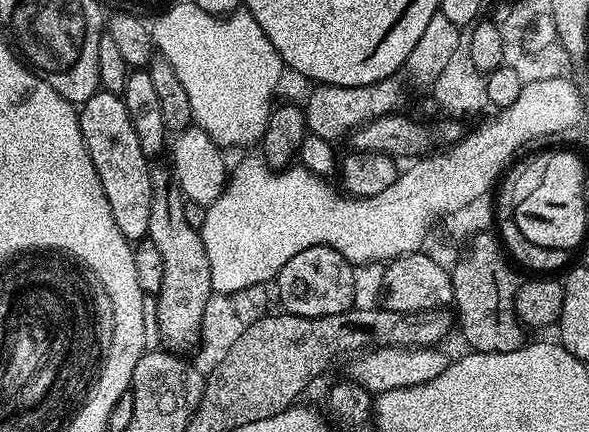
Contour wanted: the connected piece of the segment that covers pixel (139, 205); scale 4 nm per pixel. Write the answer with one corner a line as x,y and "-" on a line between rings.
98,90
85,104
80,105
79,119
83,142
99,182
103,182
103,194
107,194
107,206
115,218
115,226
130,242
141,242
149,235
151,222
151,194
153,174
151,160
143,154
135,126
131,126
131,114
127,114
124,99
116,92

